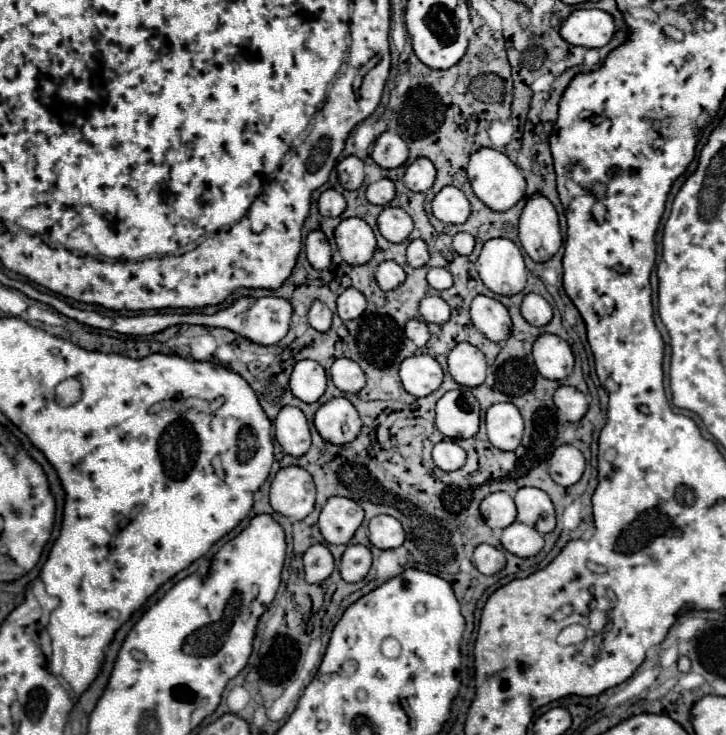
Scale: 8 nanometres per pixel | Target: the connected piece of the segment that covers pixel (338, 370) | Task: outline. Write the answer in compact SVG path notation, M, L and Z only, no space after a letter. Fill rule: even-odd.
M339 358L331 366L333 384L343 392L359 392L365 386L365 374L361 366L349 358Z

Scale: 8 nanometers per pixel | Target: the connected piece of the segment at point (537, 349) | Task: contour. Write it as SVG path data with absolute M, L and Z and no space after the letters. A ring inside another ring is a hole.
M555 334L537 336L533 342L533 358L539 372L551 380L563 380L571 374L575 364L571 346Z

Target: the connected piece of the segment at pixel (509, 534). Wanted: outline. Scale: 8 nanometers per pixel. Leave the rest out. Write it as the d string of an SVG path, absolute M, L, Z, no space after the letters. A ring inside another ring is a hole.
M513 522L501 530L501 544L507 552L527 558L543 548L543 536L523 522Z

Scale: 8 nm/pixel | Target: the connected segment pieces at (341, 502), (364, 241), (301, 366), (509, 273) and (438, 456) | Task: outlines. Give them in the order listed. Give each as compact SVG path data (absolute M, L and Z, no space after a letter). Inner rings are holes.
M333 496L319 514L319 530L331 544L347 544L363 522L363 510L351 498Z
M345 218L335 228L335 242L339 254L347 264L365 264L371 260L377 242L369 224L361 218Z
M299 360L289 380L291 392L303 402L317 402L325 392L325 384L325 370L315 360Z
M493 238L483 244L477 258L477 272L491 292L503 296L521 292L527 282L521 250L507 238Z
M443 440L443 442L435 444L433 460L441 470L451 472L465 464L465 450L455 440Z

